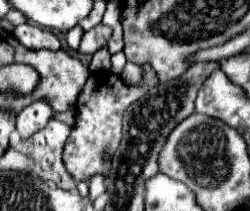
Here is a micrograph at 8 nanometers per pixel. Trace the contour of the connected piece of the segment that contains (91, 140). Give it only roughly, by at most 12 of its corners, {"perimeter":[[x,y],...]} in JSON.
{"perimeter":[[92,75],[78,101],[64,165],[76,181],[108,173],[122,113],[158,85]]}

